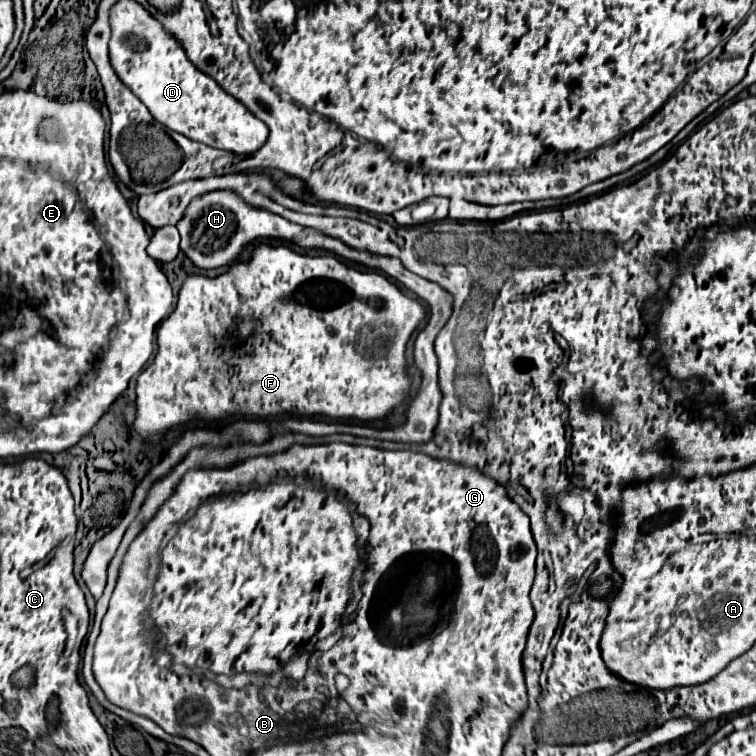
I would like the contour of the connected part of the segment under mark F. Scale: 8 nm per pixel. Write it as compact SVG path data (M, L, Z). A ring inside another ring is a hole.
M259 243L255 245L251 259L241 261L231 265L223 275L215 279L203 279L201 275L189 273L189 277L183 281L181 291L179 291L179 301L175 311L167 317L167 321L161 323L159 331L159 351L153 363L137 377L137 417L133 421L135 433L141 437L141 441L157 447L165 439L165 435L175 427L175 425L187 425L191 421L215 421L225 415L247 415L259 418L275 416L279 413L289 412L299 416L327 415L332 419L357 419L357 421L375 421L383 419L387 413L391 413L397 405L401 405L411 391L411 375L407 371L407 341L419 327L419 323L427 317L425 307L401 293L397 285L393 285L385 275L375 273L375 271L357 271L349 269L343 261L339 261L333 255L297 255L285 245L269 245L269 243ZM239 297L245 297L245 305L239 301ZM257 319L262 321L262 325L257 324ZM235 325L237 329L244 328L244 342L236 342L231 350L222 349L222 340L231 338L229 328Z

